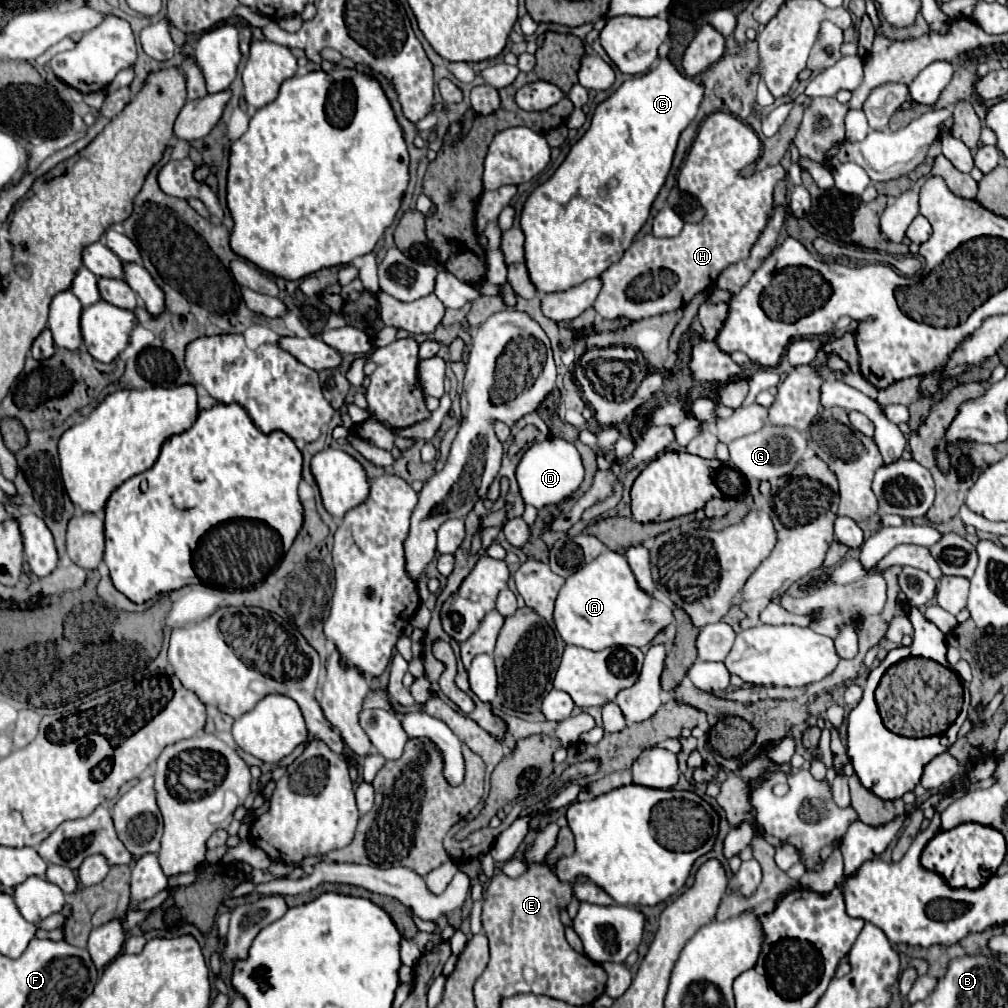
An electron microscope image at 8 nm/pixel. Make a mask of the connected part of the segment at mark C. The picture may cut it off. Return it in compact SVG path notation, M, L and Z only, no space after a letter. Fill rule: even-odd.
M661 58L655 68L625 80L597 106L589 130L571 146L555 174L531 192L521 210L519 224L525 234L525 266L539 292L565 292L587 278L601 276L611 264L621 260L635 234L647 222L651 204L669 174L677 138L695 118L701 100L703 86L681 74L667 58Z

